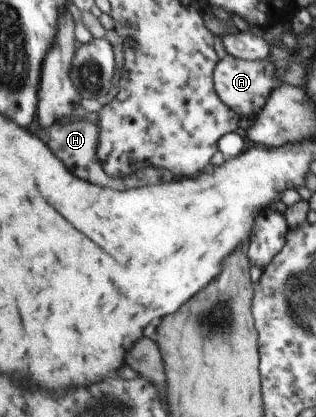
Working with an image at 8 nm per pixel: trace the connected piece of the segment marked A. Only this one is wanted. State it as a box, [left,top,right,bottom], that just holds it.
[213,54,283,117]

